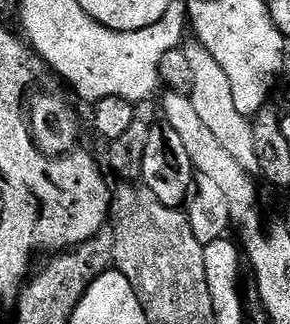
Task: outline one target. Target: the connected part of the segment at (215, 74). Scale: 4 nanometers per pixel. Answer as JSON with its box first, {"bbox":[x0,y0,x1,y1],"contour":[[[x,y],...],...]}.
{"bbox":[182,42,259,174],"contour":[[[198,42],[185,43],[182,51],[190,64],[190,74],[192,75],[192,105],[198,118],[202,118],[202,126],[214,134],[214,138],[234,158],[241,167],[249,174],[255,173],[259,166],[258,158],[254,154],[254,138],[252,134],[252,124],[249,117],[238,114],[234,106],[233,95],[230,94],[230,82],[218,62],[201,46]]]}

